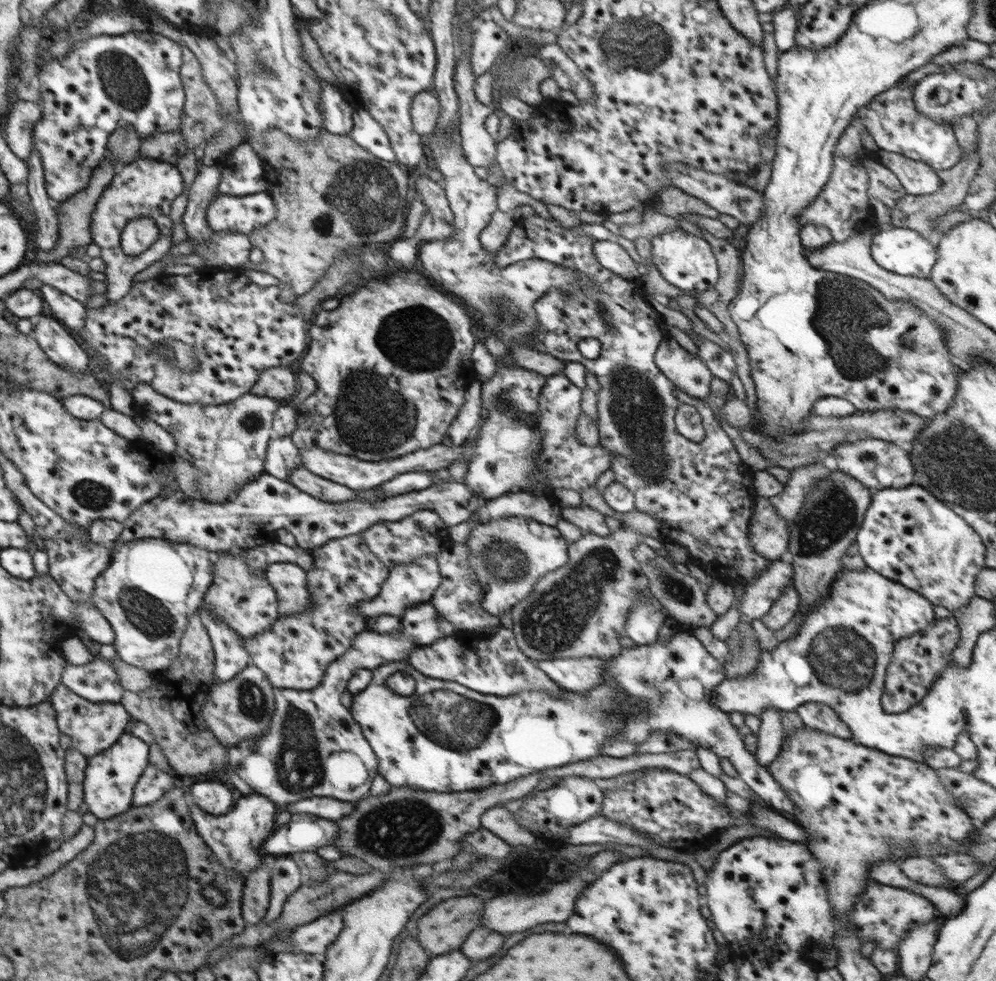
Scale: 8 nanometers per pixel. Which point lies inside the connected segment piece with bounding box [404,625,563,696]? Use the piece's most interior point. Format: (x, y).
(492, 664)

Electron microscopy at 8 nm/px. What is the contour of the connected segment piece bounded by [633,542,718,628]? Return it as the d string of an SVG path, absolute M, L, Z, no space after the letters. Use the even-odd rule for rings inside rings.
M643 542L633 548L634 558L639 562L642 572L648 577L649 591L666 609L666 615L674 618L680 625L685 627L709 627L716 622L717 615L712 612L713 608L707 603L706 592L702 584L689 574L680 572L672 560L659 554L657 550L648 547Z

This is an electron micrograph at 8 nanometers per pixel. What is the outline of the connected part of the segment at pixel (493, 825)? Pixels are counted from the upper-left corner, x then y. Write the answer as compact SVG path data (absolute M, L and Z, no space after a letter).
M505 803L497 804L492 809L483 812L481 826L496 834L510 846L532 846L536 840L534 834L520 827L513 818L513 813L506 809Z

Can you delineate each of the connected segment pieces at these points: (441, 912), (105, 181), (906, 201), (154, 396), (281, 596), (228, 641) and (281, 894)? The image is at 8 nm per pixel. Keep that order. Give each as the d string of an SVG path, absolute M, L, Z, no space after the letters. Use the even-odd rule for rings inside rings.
M476 895L446 899L417 920L417 930L414 935L431 956L460 949L471 931L481 924L484 908L484 900Z
M108 155L102 158L100 168L92 174L88 186L80 192L77 192L72 198L64 202L57 202L55 212L59 218L59 240L56 241L54 248L51 251L34 250L32 253L32 260L34 262L59 262L64 256L71 254L71 250L77 246L88 247L91 243L91 215L96 210L96 202L102 196L102 191L111 184L112 179L118 173L118 167L112 164L112 160Z
M978 132L978 137L976 137L976 151L972 155L961 157L961 160L948 170L935 171L938 178L940 178L941 185L932 195L912 196L907 194L902 199L898 199L896 207L892 209L892 227L909 228L920 232L922 236L930 240L932 233L935 232L935 220L952 210L952 206L960 207L964 203L964 199L967 198L971 180L976 176L976 172L980 168L979 140L980 132Z
M144 383L130 392L136 410L174 436L177 445L173 454L189 460L199 470L202 501L225 503L247 482L264 473L267 446L275 436L273 421L278 402L248 393L228 404L182 404Z
M276 562L265 568L265 578L269 580L272 588L276 591L278 615L292 616L304 613L305 608L310 607L313 598L307 583L307 571L291 562Z
M202 609L196 614L202 619L215 653L214 684L230 682L252 662L241 637L238 632L228 628L228 624L222 624L222 620L208 616Z
M277 856L272 865L269 909L260 923L274 920L282 912L286 900L302 883L299 866L290 856Z

